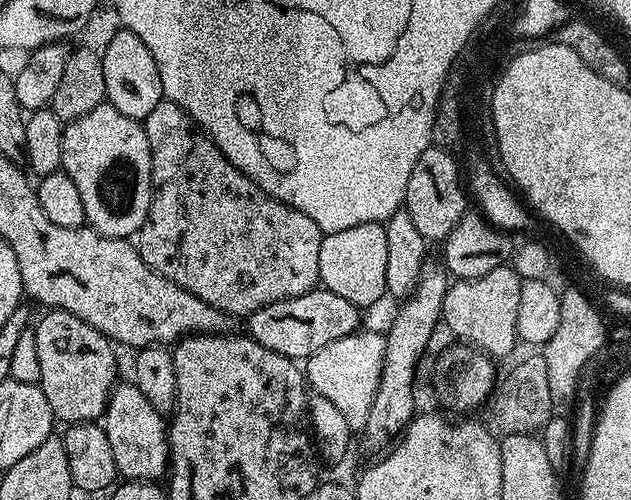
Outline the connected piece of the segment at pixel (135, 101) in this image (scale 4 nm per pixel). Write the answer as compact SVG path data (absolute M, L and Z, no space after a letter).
M125 29L118 32L106 43L106 48L101 48L102 64L104 65L104 89L106 99L120 113L128 117L144 121L152 109L161 103L164 96L160 85L160 73L156 69L156 61L152 61L152 53L136 33Z

